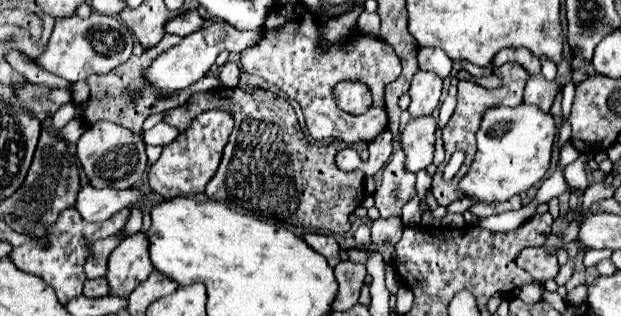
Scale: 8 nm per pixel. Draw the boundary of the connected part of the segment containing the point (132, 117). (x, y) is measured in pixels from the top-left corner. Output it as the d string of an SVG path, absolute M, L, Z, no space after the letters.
M164 34L164 38L162 38L154 48L144 50L142 56L138 56L138 58L132 56L130 60L126 60L126 62L120 64L118 68L110 70L108 74L94 74L92 78L88 78L88 84L90 84L90 100L88 100L88 108L86 108L86 112L84 112L84 124L90 126L92 122L98 122L98 120L110 120L110 122L114 122L114 124L122 124L122 126L130 128L132 132L140 132L140 130L142 130L142 122L144 122L148 116L158 114L158 112L172 110L172 108L188 102L188 98L190 98L194 92L206 92L206 90L215 90L218 88L218 86L220 86L218 78L209 75L204 76L202 80L198 80L194 86L190 86L190 88L186 88L186 90L180 90L180 92L176 92L176 94L164 94L164 96L162 96L162 94L156 94L156 90L148 90L148 92L142 94L142 98L138 98L138 104L130 104L130 96L126 96L124 90L128 90L128 86L130 86L130 90L132 90L134 86L140 86L140 74L142 74L142 70L144 70L146 66L150 66L150 64L158 58L158 54L162 54L164 50L168 50L170 46L174 46L174 44L178 44L178 42L180 42L180 36L176 36L176 34Z

